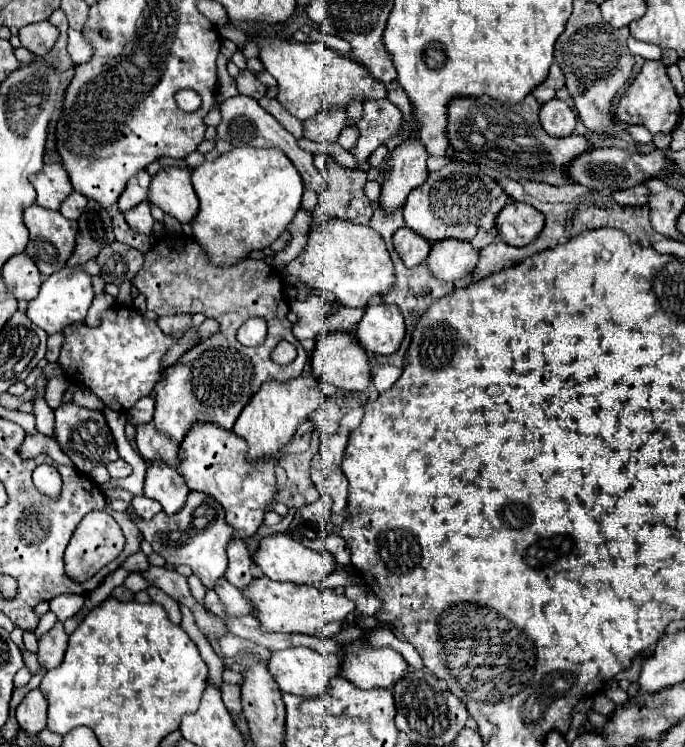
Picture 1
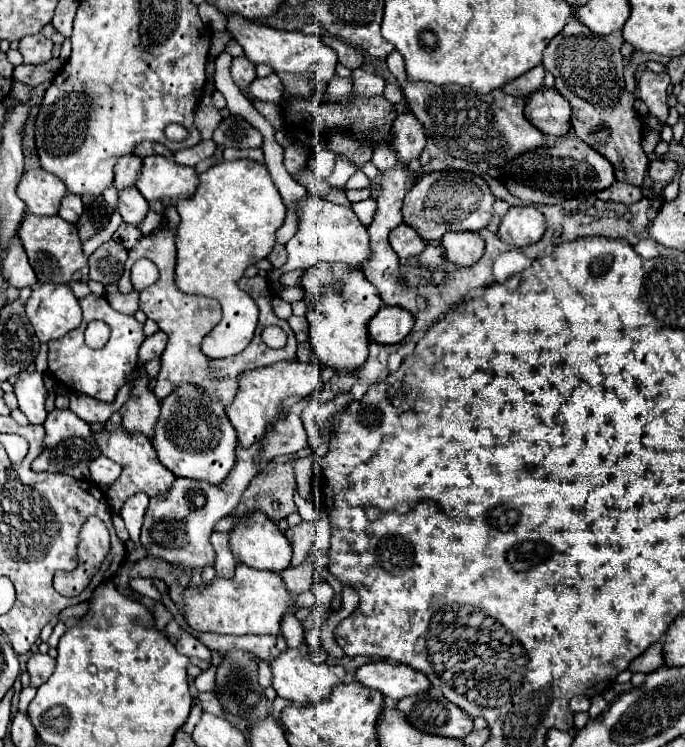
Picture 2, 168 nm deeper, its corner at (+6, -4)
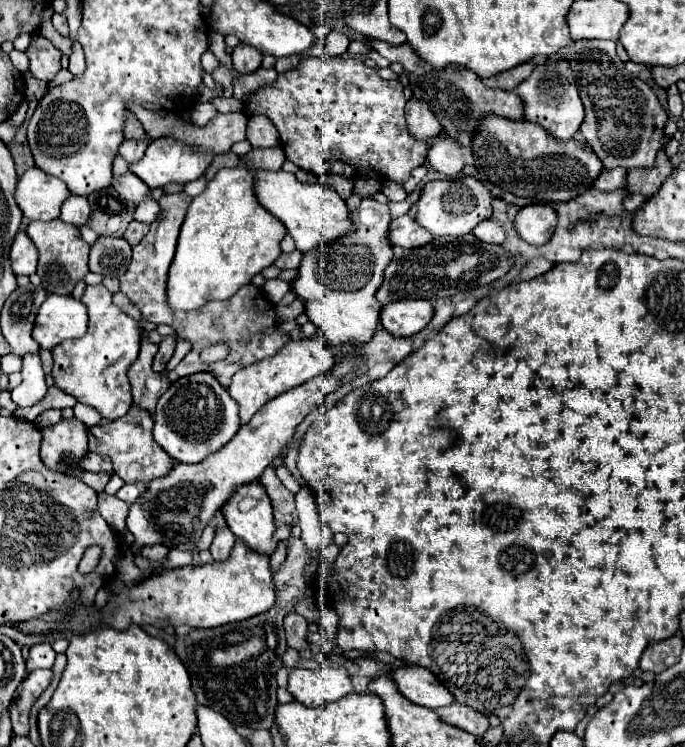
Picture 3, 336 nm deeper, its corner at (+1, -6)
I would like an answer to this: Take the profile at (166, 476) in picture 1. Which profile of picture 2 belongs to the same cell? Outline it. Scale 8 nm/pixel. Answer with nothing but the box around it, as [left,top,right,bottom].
[92,428,176,514]

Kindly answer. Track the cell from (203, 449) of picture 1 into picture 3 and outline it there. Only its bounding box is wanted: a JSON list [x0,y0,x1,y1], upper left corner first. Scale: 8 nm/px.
[153,374,239,464]

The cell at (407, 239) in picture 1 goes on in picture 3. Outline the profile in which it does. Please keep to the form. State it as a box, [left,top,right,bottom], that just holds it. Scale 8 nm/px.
[389,214,433,248]

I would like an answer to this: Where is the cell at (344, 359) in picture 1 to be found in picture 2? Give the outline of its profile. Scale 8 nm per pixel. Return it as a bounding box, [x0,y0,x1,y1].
[298,262,382,372]

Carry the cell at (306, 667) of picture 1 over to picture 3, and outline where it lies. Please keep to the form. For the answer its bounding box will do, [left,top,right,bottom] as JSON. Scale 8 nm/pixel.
[287,668,353,706]

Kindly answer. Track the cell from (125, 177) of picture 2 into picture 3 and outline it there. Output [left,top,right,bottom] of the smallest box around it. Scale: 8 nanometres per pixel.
[119,140,145,164]

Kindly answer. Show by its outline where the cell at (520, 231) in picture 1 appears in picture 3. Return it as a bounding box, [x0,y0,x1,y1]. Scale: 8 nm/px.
[513,204,557,246]

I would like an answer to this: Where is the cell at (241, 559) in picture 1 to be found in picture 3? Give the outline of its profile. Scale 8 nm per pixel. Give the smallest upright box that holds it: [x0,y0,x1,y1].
[209,528,235,562]

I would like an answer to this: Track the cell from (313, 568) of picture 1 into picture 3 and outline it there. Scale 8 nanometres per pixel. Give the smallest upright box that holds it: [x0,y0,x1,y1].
[223,482,279,556]

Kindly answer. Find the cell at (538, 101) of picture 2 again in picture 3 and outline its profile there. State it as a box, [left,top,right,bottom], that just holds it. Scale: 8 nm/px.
[515,60,583,140]

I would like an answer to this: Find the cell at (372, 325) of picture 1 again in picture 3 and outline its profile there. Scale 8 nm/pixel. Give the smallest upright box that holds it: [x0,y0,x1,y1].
[381,300,433,338]

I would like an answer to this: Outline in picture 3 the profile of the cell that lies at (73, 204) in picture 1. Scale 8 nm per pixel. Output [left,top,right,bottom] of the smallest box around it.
[61,194,89,226]

